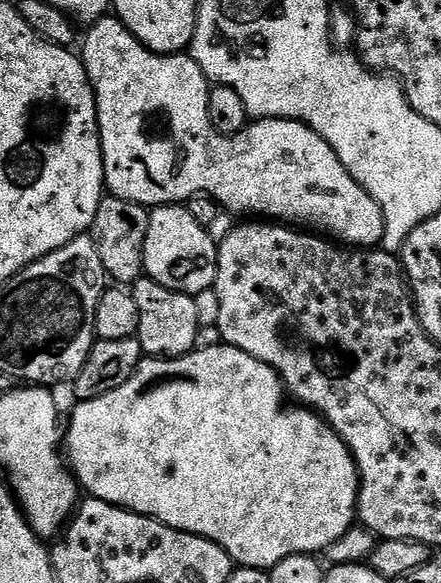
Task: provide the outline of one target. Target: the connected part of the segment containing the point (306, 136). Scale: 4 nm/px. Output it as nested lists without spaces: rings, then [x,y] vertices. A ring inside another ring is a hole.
[[[107,16],[102,18],[99,22],[93,23],[89,27],[90,30],[86,34],[86,39],[82,42],[82,50],[80,49],[80,57],[82,59],[82,67],[86,70],[86,75],[90,81],[90,86],[94,89],[94,99],[96,100],[96,112],[98,113],[98,127],[100,128],[100,140],[102,141],[102,159],[104,160],[104,176],[106,177],[105,189],[109,191],[113,197],[119,198],[120,200],[128,200],[129,202],[135,202],[141,206],[147,208],[153,208],[156,206],[169,206],[171,204],[184,204],[189,198],[195,198],[197,194],[206,194],[210,198],[213,198],[218,203],[219,207],[223,211],[226,210],[230,214],[250,214],[246,216],[253,216],[258,220],[277,220],[282,224],[289,224],[294,228],[305,228],[310,232],[317,232],[319,235],[325,236],[327,239],[333,240],[338,244],[345,244],[350,248],[374,248],[379,245],[384,236],[384,216],[382,215],[382,209],[380,204],[376,204],[376,200],[372,200],[372,196],[368,196],[368,192],[360,184],[356,184],[356,180],[348,172],[348,168],[344,168],[344,164],[340,164],[340,156],[336,156],[334,151],[329,144],[323,140],[315,132],[311,126],[307,126],[305,122],[295,122],[293,118],[260,118],[251,121],[243,130],[236,132],[235,134],[221,134],[216,132],[216,128],[212,128],[212,120],[208,116],[208,96],[212,89],[212,83],[209,78],[204,76],[202,69],[196,64],[196,60],[191,58],[189,53],[179,52],[176,54],[157,54],[154,50],[150,50],[140,40],[136,40],[136,36],[132,32],[128,32],[128,28],[122,23],[116,16]]]

